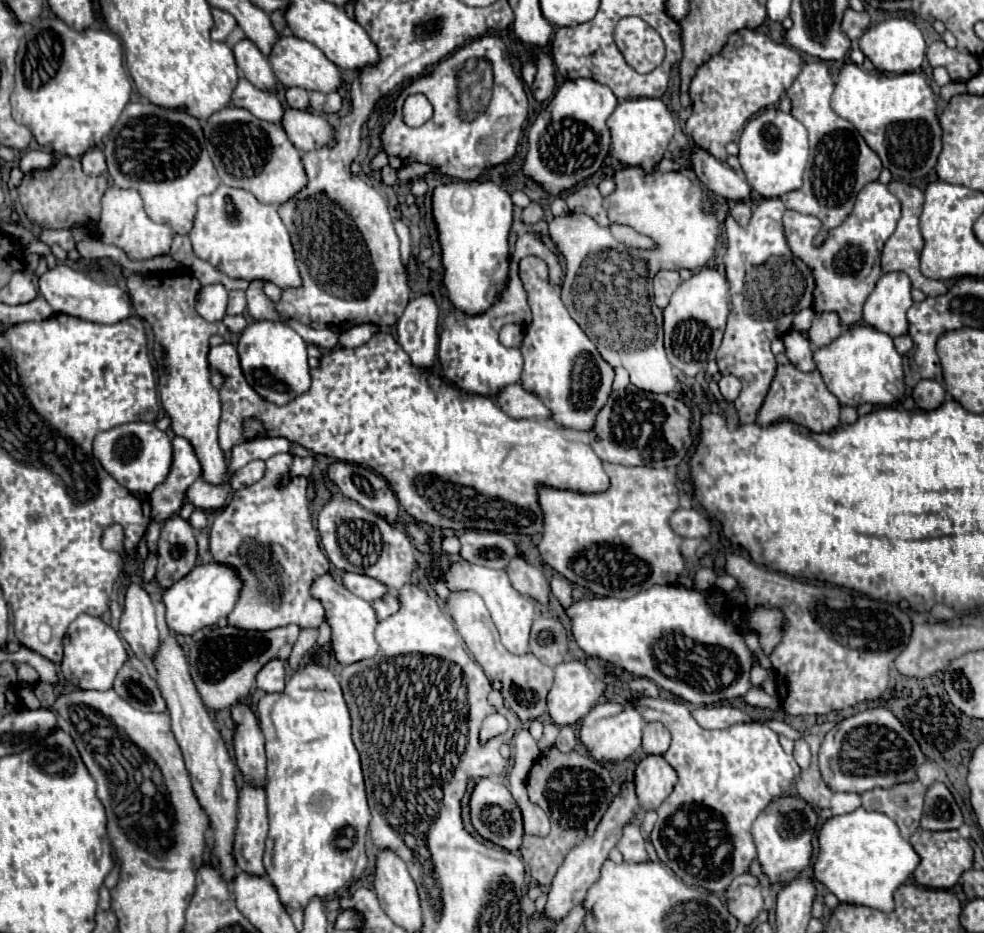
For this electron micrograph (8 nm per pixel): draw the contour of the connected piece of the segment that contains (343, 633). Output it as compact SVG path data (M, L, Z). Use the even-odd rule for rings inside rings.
M330 572L314 578L314 582L310 586L310 594L316 600L320 600L320 604L324 606L326 622L332 628L332 640L330 640L332 652L334 652L336 660L342 666L354 664L354 662L360 662L360 660L366 660L366 658L372 658L378 652L378 642L374 638L374 628L376 628L378 620L376 620L376 612L374 612L370 602L350 594L342 584L338 584L330 576Z

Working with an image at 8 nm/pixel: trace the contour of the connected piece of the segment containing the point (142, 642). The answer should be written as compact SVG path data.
M130 584L126 590L124 610L120 616L120 634L136 656L154 658L154 652L160 644L154 604L146 590L138 584Z

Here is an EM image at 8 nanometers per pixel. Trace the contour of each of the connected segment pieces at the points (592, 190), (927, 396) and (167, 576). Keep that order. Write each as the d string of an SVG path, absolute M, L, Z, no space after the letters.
M582 186L566 196L566 204L570 212L584 212L592 216L600 226L608 226L606 210L602 208L602 196L596 186Z
M920 380L912 390L912 398L922 410L936 410L944 402L946 392L944 386L936 380Z
M178 514L166 520L158 542L158 568L156 582L170 588L196 566L196 538L192 526Z

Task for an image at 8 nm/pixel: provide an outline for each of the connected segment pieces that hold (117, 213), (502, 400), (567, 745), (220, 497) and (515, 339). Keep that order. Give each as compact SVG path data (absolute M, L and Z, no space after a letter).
M110 186L102 196L102 214L98 222L98 232L100 232L98 238L102 242L122 248L130 260L144 260L168 254L174 238L174 232L166 224L156 224L148 218L142 206L142 198L136 190L122 190L116 186Z
M508 384L498 392L498 406L512 418L550 418L550 410L532 392L522 390L520 384Z
M562 726L560 732L558 732L558 738L556 738L556 748L560 752L570 752L570 750L576 748L576 744L578 744L578 736L576 736L574 728L572 726Z
M198 478L194 484L190 484L190 488L186 490L186 498L190 502L194 502L196 508L200 510L216 510L216 508L222 508L224 506L224 500L228 496L228 490L230 486L228 484L222 484L222 486L210 486L206 484L202 478Z
M506 324L500 330L500 342L504 346L516 346L518 348L520 342L522 342L522 338L524 338L524 332L522 332L522 328L518 324Z

